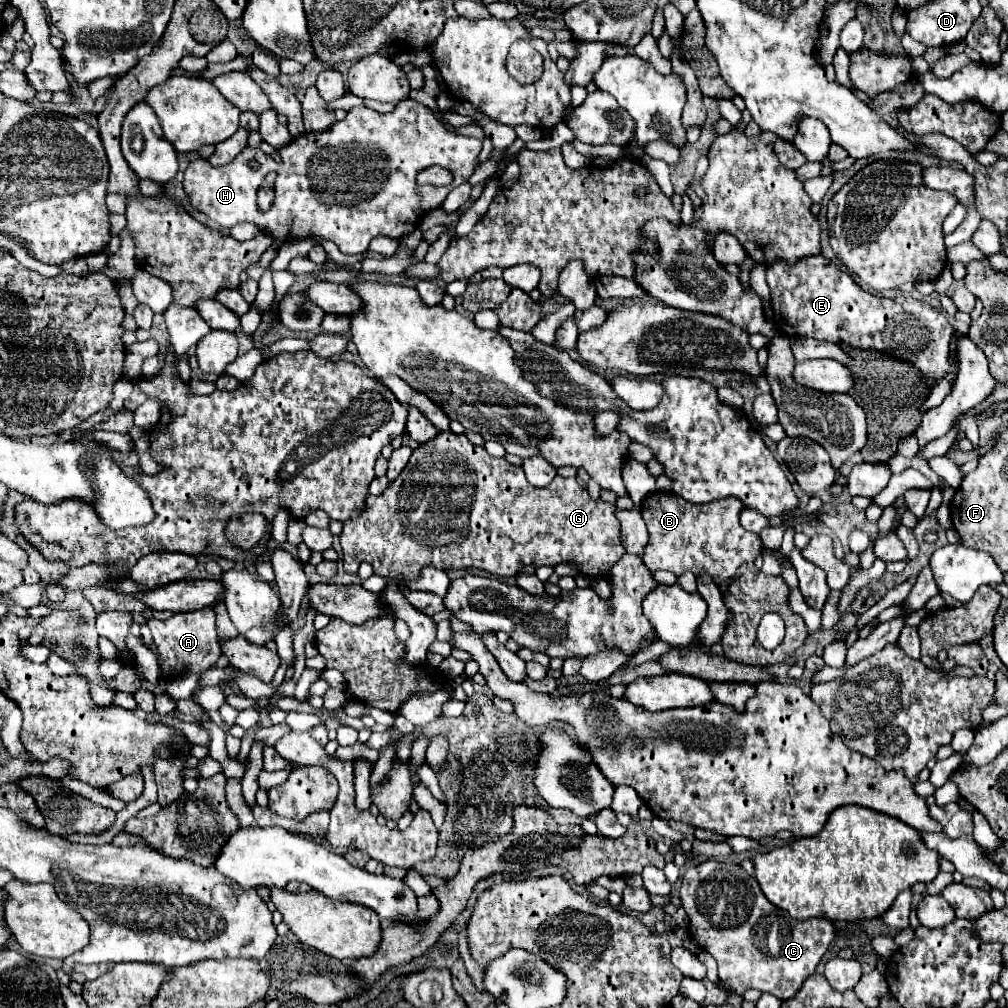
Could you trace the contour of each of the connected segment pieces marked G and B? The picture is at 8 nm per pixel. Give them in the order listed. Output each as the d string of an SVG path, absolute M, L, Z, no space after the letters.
M450 430L420 444L412 452L404 472L388 486L384 494L368 496L364 508L344 522L340 544L346 574L356 574L362 562L372 564L374 572L380 576L404 574L408 580L418 578L422 566L436 566L442 570L480 568L508 578L516 576L522 566L576 564L580 574L592 580L604 578L626 552L620 542L620 524L614 516L614 504L592 500L576 478L556 476L546 488L536 488L526 480L520 466L512 466L506 458L490 456L464 434L454 434Z
M674 492L650 494L640 506L650 534L642 556L646 568L666 568L676 576L684 574L686 570L694 572L696 576L710 574L716 584L734 578L742 564L754 562L764 550L760 536L742 528L742 510L742 500L734 496L714 500L710 504L690 504Z

